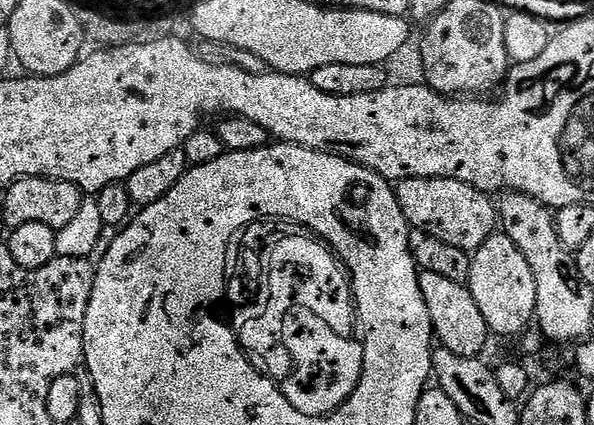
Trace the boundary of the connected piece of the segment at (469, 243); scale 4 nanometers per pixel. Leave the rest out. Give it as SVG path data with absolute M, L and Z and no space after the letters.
M410 178L401 180L394 188L398 202L402 206L402 214L408 219L415 231L425 232L434 238L442 238L442 242L450 242L450 246L458 246L458 250L469 254L477 252L488 241L498 228L498 208L493 197L486 192L479 192L466 182L458 182L454 178Z

